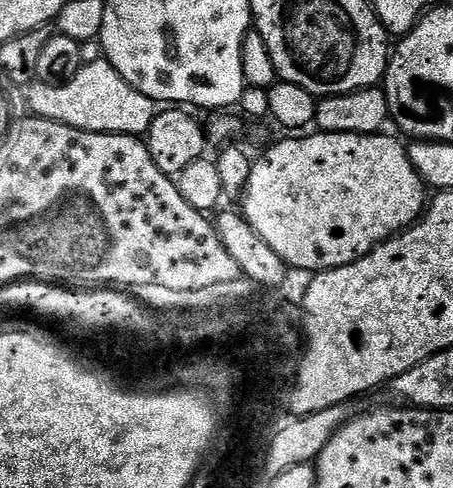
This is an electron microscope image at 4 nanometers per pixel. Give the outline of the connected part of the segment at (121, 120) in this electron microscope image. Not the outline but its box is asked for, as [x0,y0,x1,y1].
[26,59,157,138]

